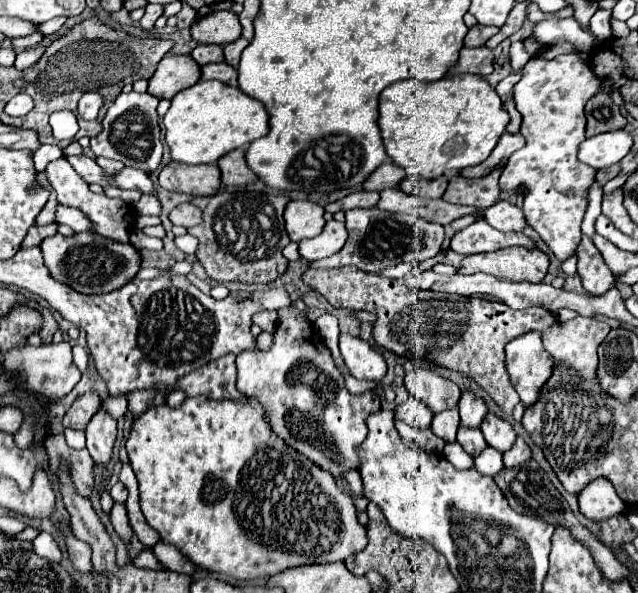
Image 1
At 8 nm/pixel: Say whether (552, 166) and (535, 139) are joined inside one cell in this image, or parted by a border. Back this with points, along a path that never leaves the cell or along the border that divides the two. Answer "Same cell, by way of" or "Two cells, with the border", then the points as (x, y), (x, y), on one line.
Same cell, by way of (544, 156)

